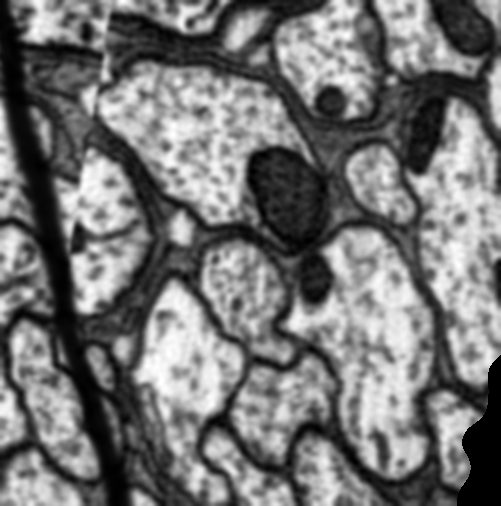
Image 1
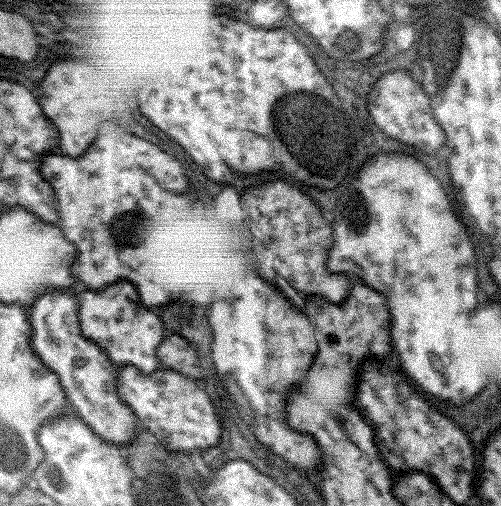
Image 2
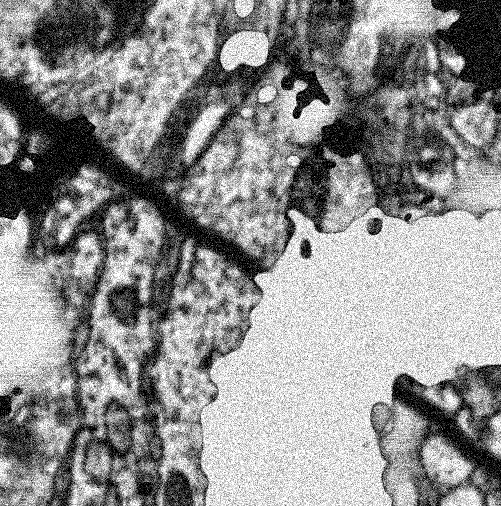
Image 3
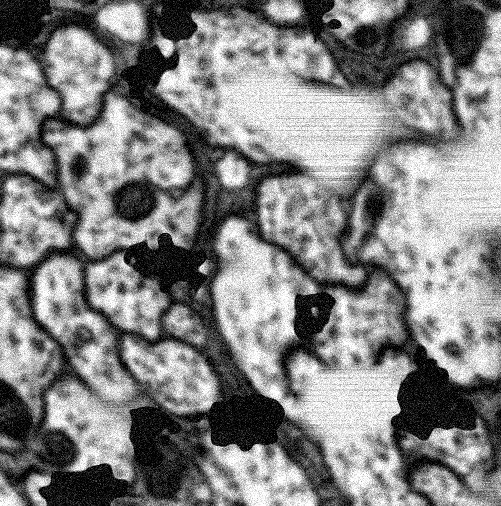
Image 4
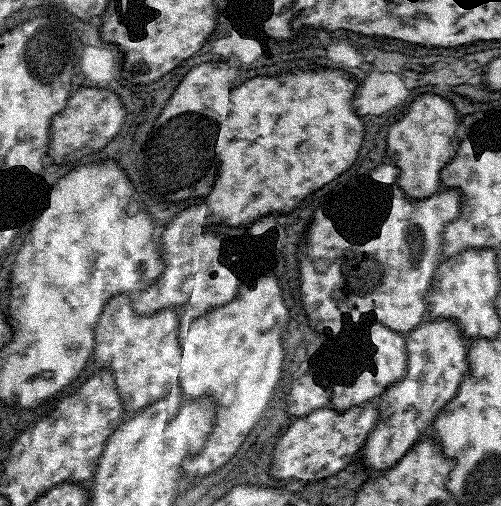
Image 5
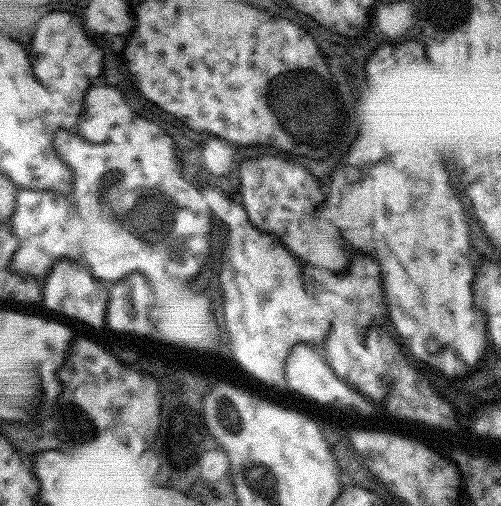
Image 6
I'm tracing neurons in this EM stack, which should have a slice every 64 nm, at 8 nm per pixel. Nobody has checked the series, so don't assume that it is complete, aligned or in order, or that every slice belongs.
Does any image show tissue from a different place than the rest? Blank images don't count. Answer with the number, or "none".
3

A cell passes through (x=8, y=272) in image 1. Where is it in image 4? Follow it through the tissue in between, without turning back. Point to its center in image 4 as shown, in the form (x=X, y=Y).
(x=34, y=221)

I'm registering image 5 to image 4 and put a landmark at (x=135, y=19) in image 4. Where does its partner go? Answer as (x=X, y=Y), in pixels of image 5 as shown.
(x=366, y=94)

